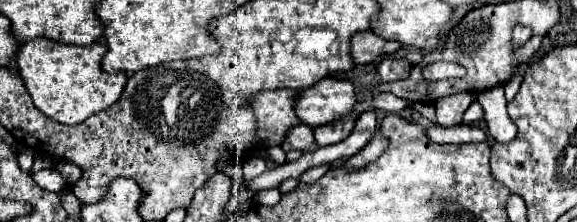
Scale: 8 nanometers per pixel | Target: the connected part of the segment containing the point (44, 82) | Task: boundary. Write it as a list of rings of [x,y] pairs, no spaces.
[[[35,38],[25,42],[17,52],[17,68],[33,98],[33,104],[43,114],[63,124],[79,124],[109,108],[125,88],[125,72],[109,74],[103,70],[101,62],[105,52],[107,44],[103,40],[97,40],[89,46],[77,46],[51,38]]]

